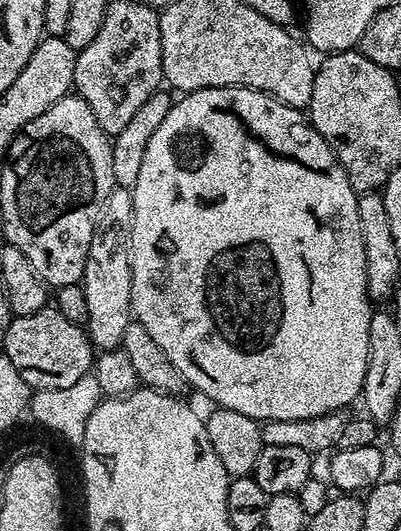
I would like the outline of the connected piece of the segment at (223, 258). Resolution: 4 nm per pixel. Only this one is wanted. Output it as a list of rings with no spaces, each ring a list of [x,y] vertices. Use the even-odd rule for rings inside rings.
[[[227,85],[217,89],[195,89],[193,93],[185,93],[179,99],[173,100],[166,119],[162,119],[158,131],[150,139],[150,147],[146,147],[146,155],[142,158],[142,171],[138,171],[138,183],[131,188],[134,199],[134,227],[130,234],[130,248],[132,250],[132,311],[135,320],[146,327],[148,334],[154,338],[154,343],[166,351],[166,359],[178,367],[178,371],[184,377],[189,386],[192,385],[200,393],[205,393],[210,400],[221,409],[239,411],[250,419],[261,423],[277,421],[278,419],[310,419],[323,413],[335,413],[347,410],[347,405],[352,400],[361,396],[364,380],[366,379],[366,363],[368,362],[368,348],[370,347],[370,319],[374,312],[374,302],[368,295],[366,287],[366,247],[362,243],[362,227],[358,227],[358,203],[357,194],[352,189],[350,179],[346,171],[338,163],[334,151],[318,135],[318,131],[312,126],[311,120],[301,110],[292,109],[284,105],[277,97],[271,97],[269,93],[259,93],[257,89],[243,89],[240,85]]]

